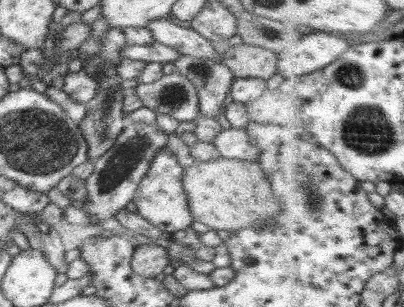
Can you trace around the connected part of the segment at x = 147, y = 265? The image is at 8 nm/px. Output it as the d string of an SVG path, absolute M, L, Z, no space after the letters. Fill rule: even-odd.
M154 243L138 245L131 259L132 269L141 276L155 278L169 265L167 249Z

